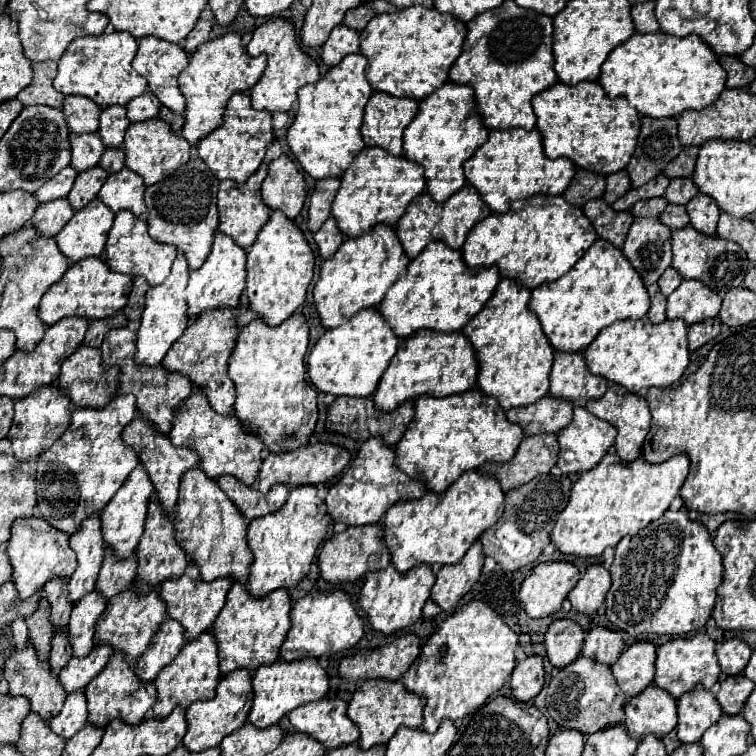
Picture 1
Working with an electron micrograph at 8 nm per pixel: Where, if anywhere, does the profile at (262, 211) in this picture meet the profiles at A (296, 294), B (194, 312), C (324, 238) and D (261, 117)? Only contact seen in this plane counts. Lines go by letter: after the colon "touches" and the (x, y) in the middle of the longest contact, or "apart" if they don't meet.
A: touches (259, 231)
B: touches (232, 239)
C: apart
D: touches (246, 180)

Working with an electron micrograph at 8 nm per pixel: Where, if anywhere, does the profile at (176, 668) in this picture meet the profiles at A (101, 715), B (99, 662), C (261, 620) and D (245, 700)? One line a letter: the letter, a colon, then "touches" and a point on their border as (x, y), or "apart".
A: touches (155, 697)
B: apart
C: touches (217, 652)
D: touches (205, 699)

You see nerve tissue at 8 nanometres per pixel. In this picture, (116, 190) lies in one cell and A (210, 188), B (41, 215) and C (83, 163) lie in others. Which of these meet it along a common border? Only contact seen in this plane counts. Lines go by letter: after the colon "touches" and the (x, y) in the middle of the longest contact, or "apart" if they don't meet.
A: touches (145, 203)
B: apart
C: apart

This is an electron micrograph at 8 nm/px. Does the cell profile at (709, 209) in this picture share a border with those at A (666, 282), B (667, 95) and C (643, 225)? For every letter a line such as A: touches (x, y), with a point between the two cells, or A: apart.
A: apart
B: apart
C: apart

